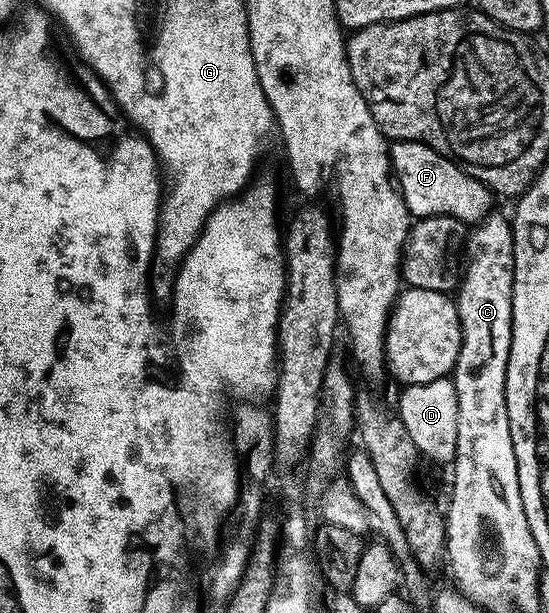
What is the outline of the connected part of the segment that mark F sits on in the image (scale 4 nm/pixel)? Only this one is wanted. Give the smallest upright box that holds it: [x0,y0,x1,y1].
[389,140,490,226]

